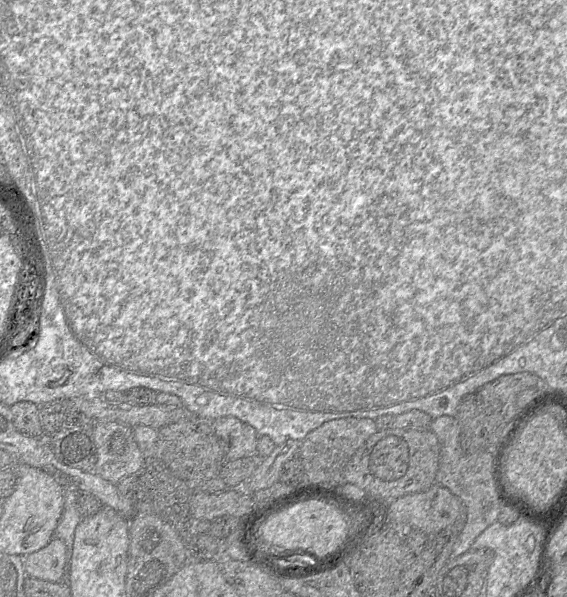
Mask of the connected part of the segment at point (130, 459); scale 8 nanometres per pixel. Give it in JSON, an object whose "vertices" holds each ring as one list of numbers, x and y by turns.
{"vertices":[[90,422,97,450,95,473,112,484,137,475,144,463,133,427,117,422]]}

